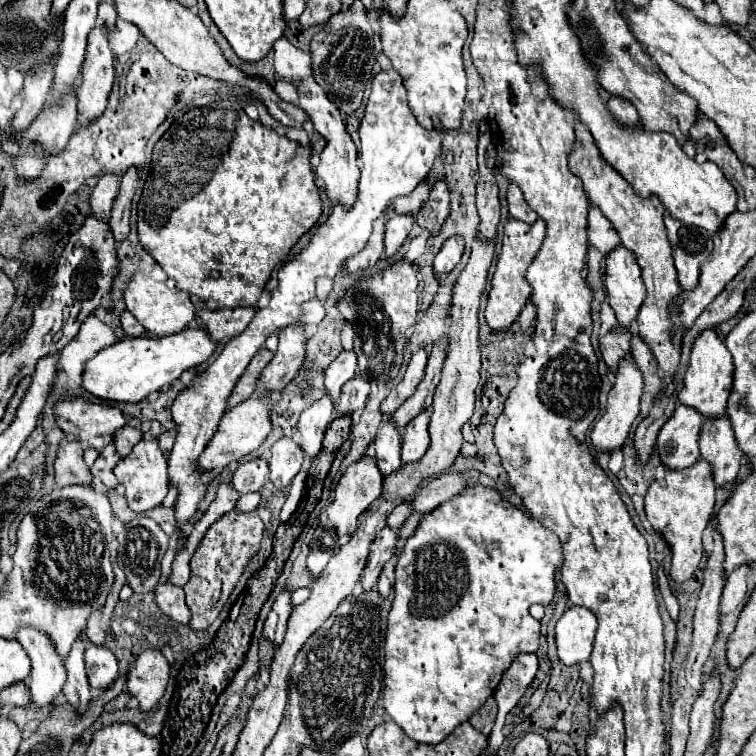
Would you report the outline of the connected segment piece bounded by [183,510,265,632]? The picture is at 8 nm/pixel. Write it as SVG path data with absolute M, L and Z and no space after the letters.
M239 510L223 514L215 524L209 526L199 548L191 558L191 580L183 586L187 606L191 610L191 628L195 632L207 630L219 616L229 594L233 592L241 574L245 572L249 560L259 552L263 530L265 526L257 512L239 512Z

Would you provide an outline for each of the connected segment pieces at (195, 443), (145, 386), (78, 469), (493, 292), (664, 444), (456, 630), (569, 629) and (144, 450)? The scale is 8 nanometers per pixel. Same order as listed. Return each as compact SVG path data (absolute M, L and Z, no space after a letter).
M381 70L375 78L373 78L373 86L371 86L371 96L365 104L365 116L361 120L361 180L359 180L359 198L355 202L353 208L343 208L343 206L335 206L333 212L329 214L327 222L321 224L315 232L315 236L309 240L309 244L291 260L287 260L281 270L277 272L277 288L271 292L271 300L269 306L257 310L257 314L253 316L253 320L249 322L249 326L235 338L231 338L223 352L217 356L217 360L205 370L199 372L195 378L195 384L183 392L177 394L175 402L173 402L173 420L177 422L177 440L175 446L171 450L169 456L169 478L173 480L173 484L179 490L177 496L177 508L175 508L175 516L183 528L183 524L195 514L199 502L205 496L207 490L207 482L217 474L215 472L201 472L195 462L199 458L199 454L203 452L203 446L207 444L207 440L211 440L211 434L215 434L215 426L219 424L219 418L227 412L227 398L235 386L235 382L239 380L239 376L243 374L243 370L247 368L247 364L251 362L251 358L257 354L259 348L263 348L267 336L271 336L273 332L281 330L285 324L293 326L299 316L301 316L301 304L307 300L315 298L315 280L319 276L335 276L339 272L339 268L345 264L345 260L351 254L357 254L369 240L371 236L371 224L375 218L381 216L381 212L387 208L387 204L391 204L395 200L395 196L403 196L411 190L415 190L415 186L429 174L433 160L439 156L441 152L441 138L437 132L429 132L423 126L419 126L415 114L411 112L409 104L407 104L407 92L403 86L403 80L399 76L397 70Z
M185 328L169 336L137 336L125 338L117 344L103 348L85 364L83 386L97 398L119 400L119 402L141 402L151 392L161 390L163 386L177 380L185 370L191 370L203 364L217 348L217 342L209 338L205 330Z
M61 440L55 466L55 484L71 486L71 484L91 484L93 476L83 462L83 444L79 440Z
M509 218L509 222L505 224L503 246L497 258L497 266L491 280L487 306L485 306L485 320L493 330L509 328L517 320L521 308L527 304L527 298L531 296L531 286L527 282L525 272L531 266L531 258L539 250L543 238L545 238L545 222L541 218L537 218L535 224L523 224L515 218Z
M677 406L673 416L661 426L657 452L667 470L683 470L699 460L699 430L703 420L693 410Z
M481 484L467 486L459 496L443 502L437 506L433 512L425 514L417 528L415 534L407 538L405 546L399 552L399 560L395 566L395 600L387 616L387 636L385 636L385 664L383 664L383 708L385 712L407 732L409 738L425 744L437 744L443 742L459 724L467 722L467 718L473 714L473 710L479 710L483 702L493 696L497 684L501 682L503 672L513 664L513 660L519 654L531 654L537 652L539 648L539 628L541 624L529 614L531 604L541 604L549 606L553 602L555 594L555 572L561 568L563 558L561 558L561 542L559 538L543 528L535 518L527 516L521 508L513 506L507 498L501 496L501 492L493 488L485 488Z
M571 606L555 626L557 656L565 666L589 660L597 630L597 618L583 606Z
M143 438L139 440L133 450L117 462L113 468L113 474L117 476L119 484L125 486L125 498L129 502L129 508L135 512L147 512L163 502L169 490L169 478L167 478L167 458L159 450L159 444L155 438Z

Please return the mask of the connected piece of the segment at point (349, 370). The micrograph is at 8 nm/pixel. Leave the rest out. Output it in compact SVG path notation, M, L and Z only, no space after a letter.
M343 350L325 372L325 386L331 398L335 398L335 402L339 400L341 386L351 378L355 378L355 374L357 374L357 354L353 350Z

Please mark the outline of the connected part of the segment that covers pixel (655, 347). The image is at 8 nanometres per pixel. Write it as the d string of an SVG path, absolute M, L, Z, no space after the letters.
M575 118L575 148L571 150L571 156L569 156L569 168L575 176L579 176L583 180L587 198L591 202L595 202L601 208L601 212L611 220L613 228L621 236L623 246L627 250L631 250L637 258L637 264L641 268L641 278L647 286L647 298L643 300L639 316L637 316L639 336L655 354L655 358L659 362L661 380L665 382L667 390L673 390L671 378L679 366L683 330L673 334L671 320L669 320L669 304L671 304L671 300L675 300L675 296L681 292L681 288L677 284L677 270L673 266L671 246L669 246L669 240L665 234L665 226L663 226L665 208L659 202L659 198L655 198L655 196L649 196L649 198L639 196L633 190L633 186L613 166L603 162L603 156L595 144L591 132L579 118Z

